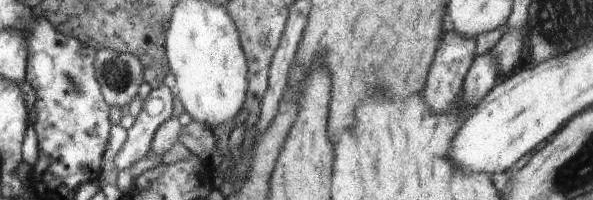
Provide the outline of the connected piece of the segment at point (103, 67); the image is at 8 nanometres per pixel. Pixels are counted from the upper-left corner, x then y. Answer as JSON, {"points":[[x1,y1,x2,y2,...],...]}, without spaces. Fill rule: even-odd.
{"points":[[100,49,96,52,95,73,102,85,104,101,107,101,112,108,119,107,123,110,126,110,136,97,138,87,144,79,144,71,142,71,142,65,140,65,140,60,136,59,136,55,126,52,116,53,112,49]]}

